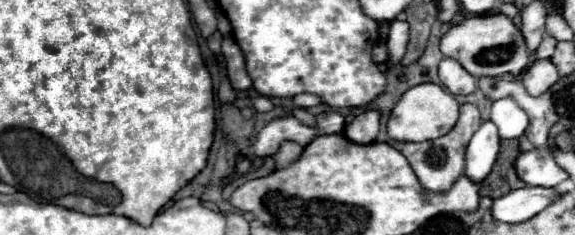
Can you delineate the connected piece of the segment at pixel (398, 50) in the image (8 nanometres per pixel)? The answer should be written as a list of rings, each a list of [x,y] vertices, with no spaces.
[[[391,21],[389,37],[387,37],[387,49],[389,49],[389,65],[395,65],[403,59],[405,49],[409,43],[409,23],[407,21]]]

